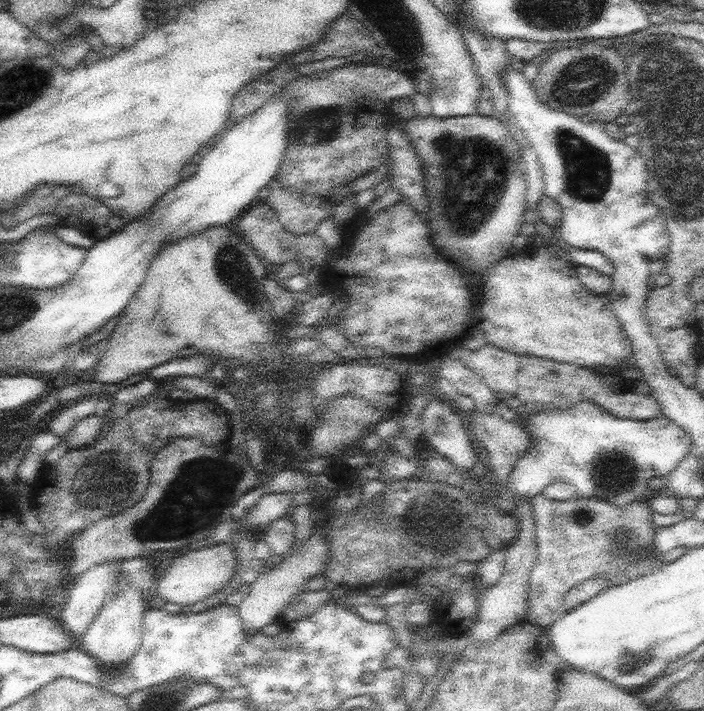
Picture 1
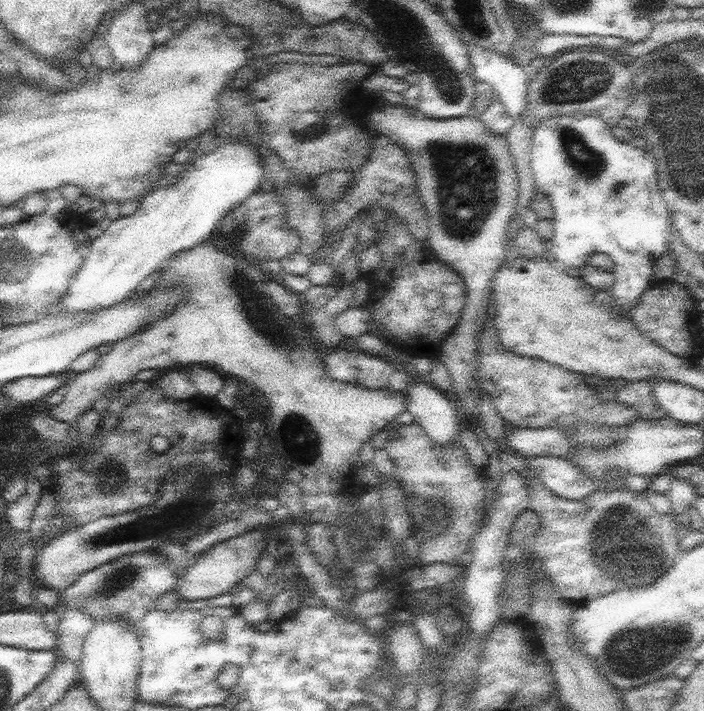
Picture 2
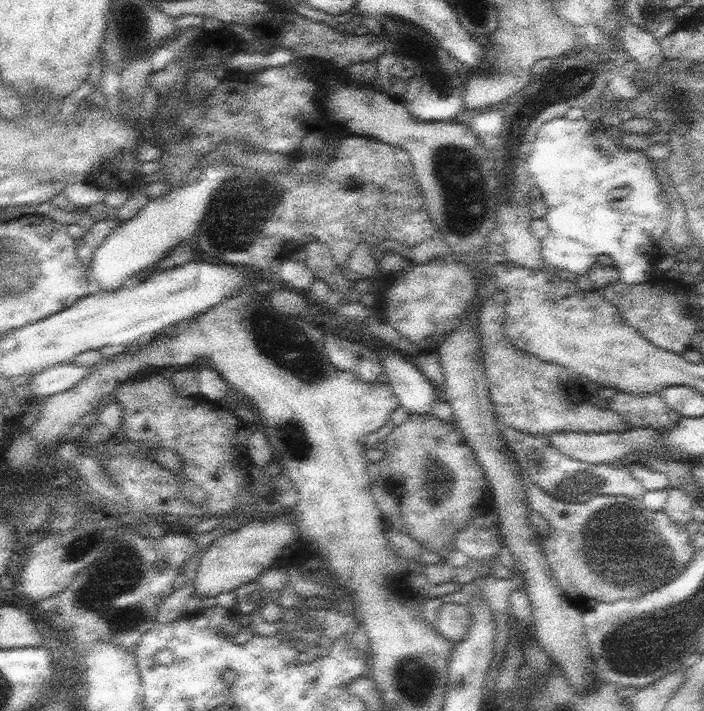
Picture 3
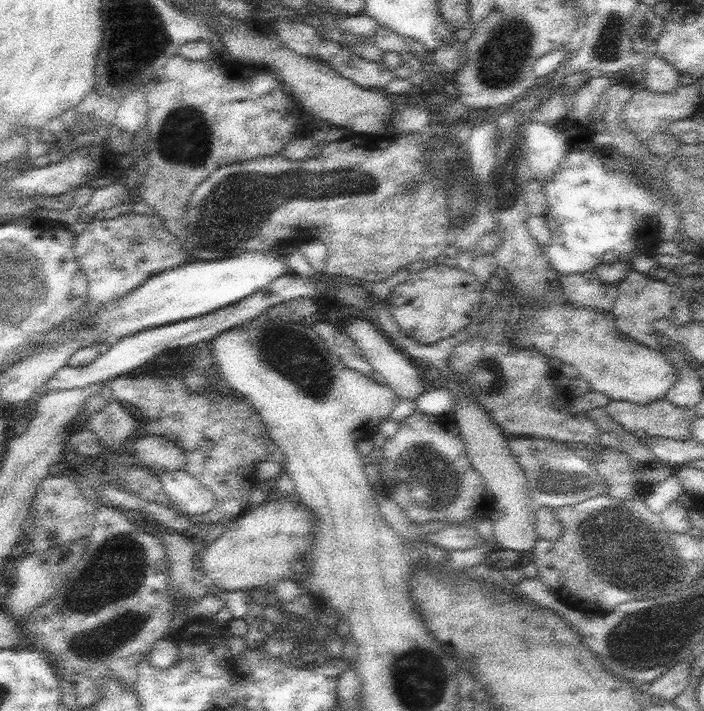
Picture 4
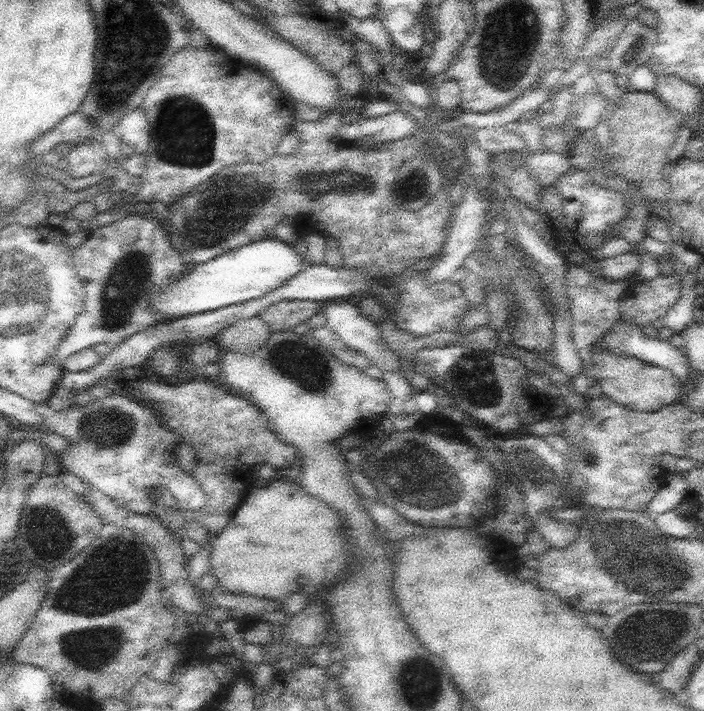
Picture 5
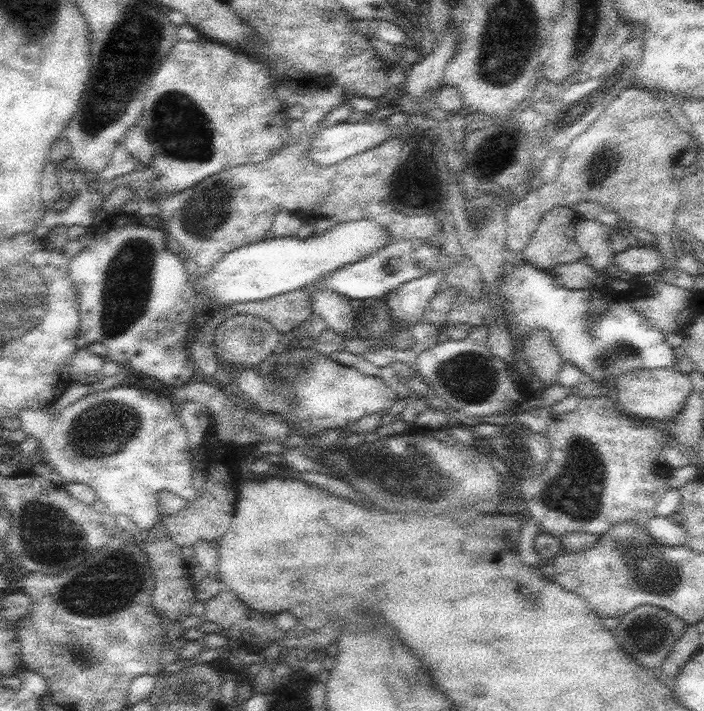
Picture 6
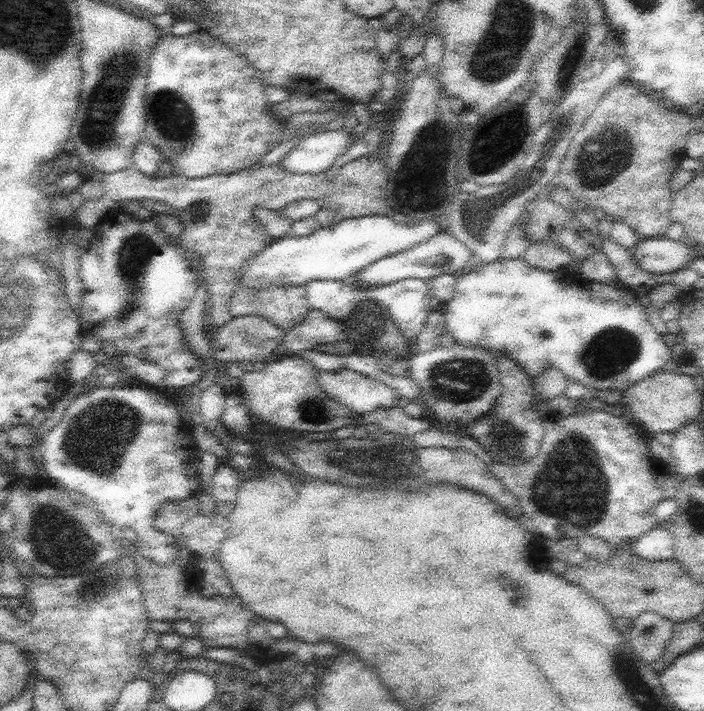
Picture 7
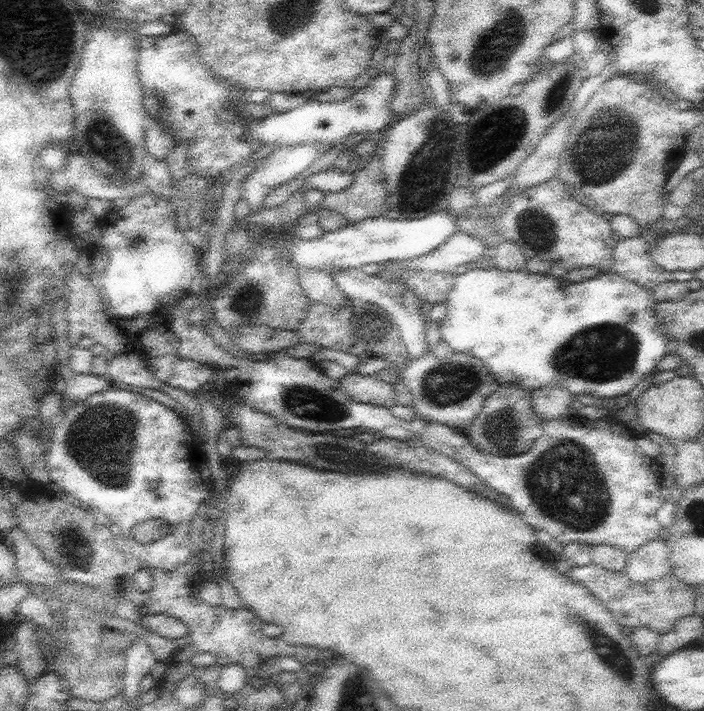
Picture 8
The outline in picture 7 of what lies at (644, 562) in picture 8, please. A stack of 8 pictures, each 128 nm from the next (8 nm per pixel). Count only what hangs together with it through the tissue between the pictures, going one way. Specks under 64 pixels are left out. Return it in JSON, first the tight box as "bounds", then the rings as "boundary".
{"bounds":[633,525,676,562],"boundary":[[[656,525],[644,535],[640,536],[633,547],[633,554],[641,560],[661,562],[675,558],[676,537],[672,528]]]}

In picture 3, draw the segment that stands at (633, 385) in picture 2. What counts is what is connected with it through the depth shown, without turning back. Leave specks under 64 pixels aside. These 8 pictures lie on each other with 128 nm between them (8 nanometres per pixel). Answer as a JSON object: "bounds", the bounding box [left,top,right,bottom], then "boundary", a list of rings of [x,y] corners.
{"bounds":[610,391,682,431],"boundary":[[[620,391],[610,400],[611,409],[628,420],[632,428],[650,427],[664,431],[676,425],[682,414],[672,410],[661,393],[633,395]]]}

